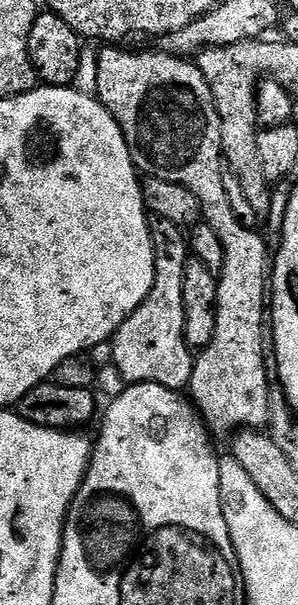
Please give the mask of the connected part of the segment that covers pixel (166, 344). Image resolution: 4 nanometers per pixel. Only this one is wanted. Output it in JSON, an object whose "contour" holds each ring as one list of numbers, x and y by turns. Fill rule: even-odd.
{"contour":[[153,216,150,221,150,235,154,247,154,287,150,295,116,329,112,336,112,361,133,385,154,383,167,389,184,391,192,383,193,350,188,348,184,338,184,308,182,307,182,279,186,279,186,263,190,250,185,230,170,223,170,219]]}

